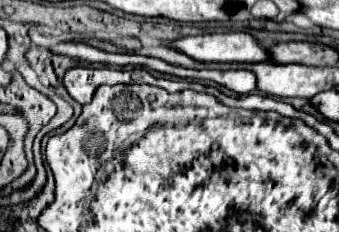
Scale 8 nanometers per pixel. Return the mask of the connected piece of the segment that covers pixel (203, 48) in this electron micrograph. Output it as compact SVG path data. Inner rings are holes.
M246 32L182 36L168 44L170 48L198 62L266 62L266 48Z

